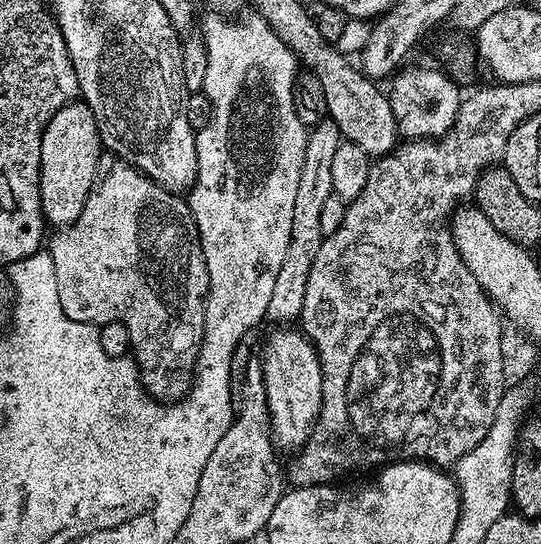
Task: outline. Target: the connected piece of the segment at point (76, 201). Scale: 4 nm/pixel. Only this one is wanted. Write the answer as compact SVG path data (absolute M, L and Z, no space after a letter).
M76 99L67 105L62 105L47 121L41 139L41 163L39 164L39 208L43 211L44 222L51 227L64 227L74 223L89 199L90 189L93 187L97 163L101 154L99 128L93 111L86 101Z

